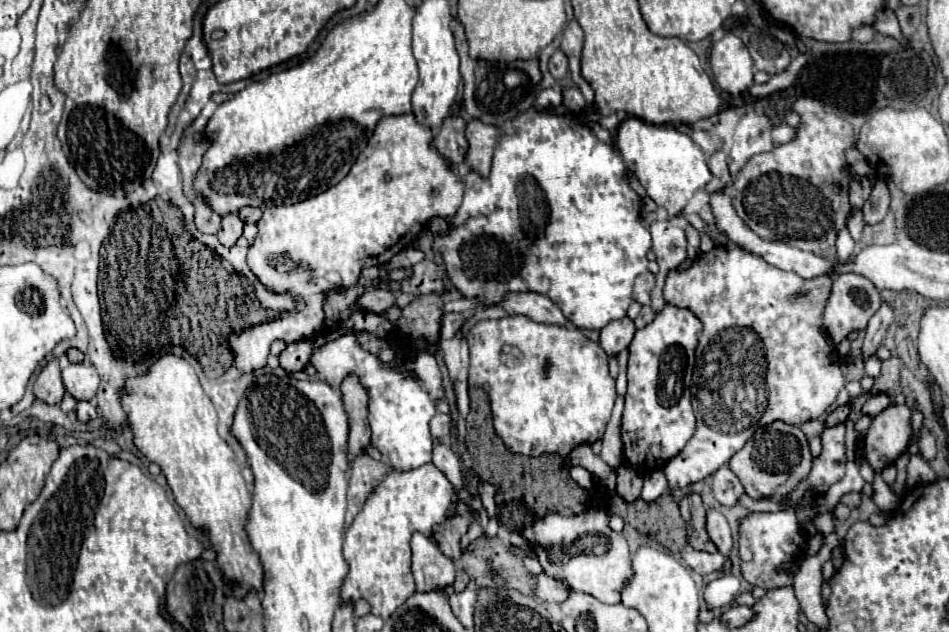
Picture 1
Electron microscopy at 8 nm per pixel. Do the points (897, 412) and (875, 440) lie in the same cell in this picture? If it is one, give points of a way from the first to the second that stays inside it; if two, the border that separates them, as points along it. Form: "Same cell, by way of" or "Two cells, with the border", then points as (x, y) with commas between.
Same cell, by way of (877, 443)

